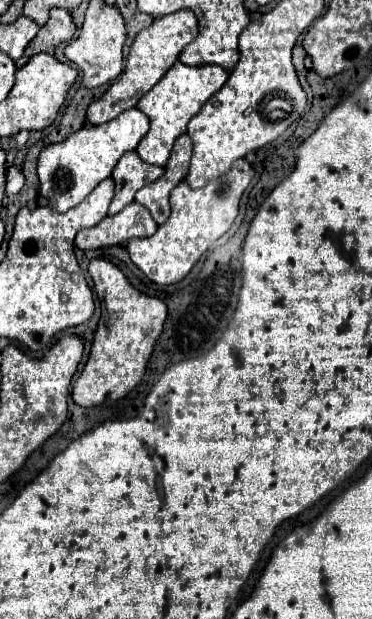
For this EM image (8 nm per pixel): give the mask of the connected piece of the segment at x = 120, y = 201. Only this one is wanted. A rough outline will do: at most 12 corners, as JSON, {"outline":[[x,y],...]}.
{"outline":[[125,153],[113,169],[117,187],[109,215],[117,215],[163,167]]}

